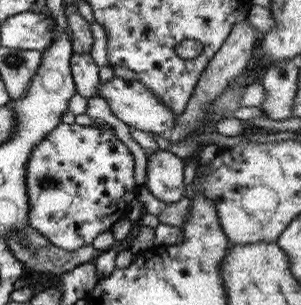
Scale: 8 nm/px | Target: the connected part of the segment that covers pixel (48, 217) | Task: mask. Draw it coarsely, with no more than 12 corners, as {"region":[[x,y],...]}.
{"region":[[58,124],[26,162],[27,225],[74,251],[126,219],[134,160]]}

